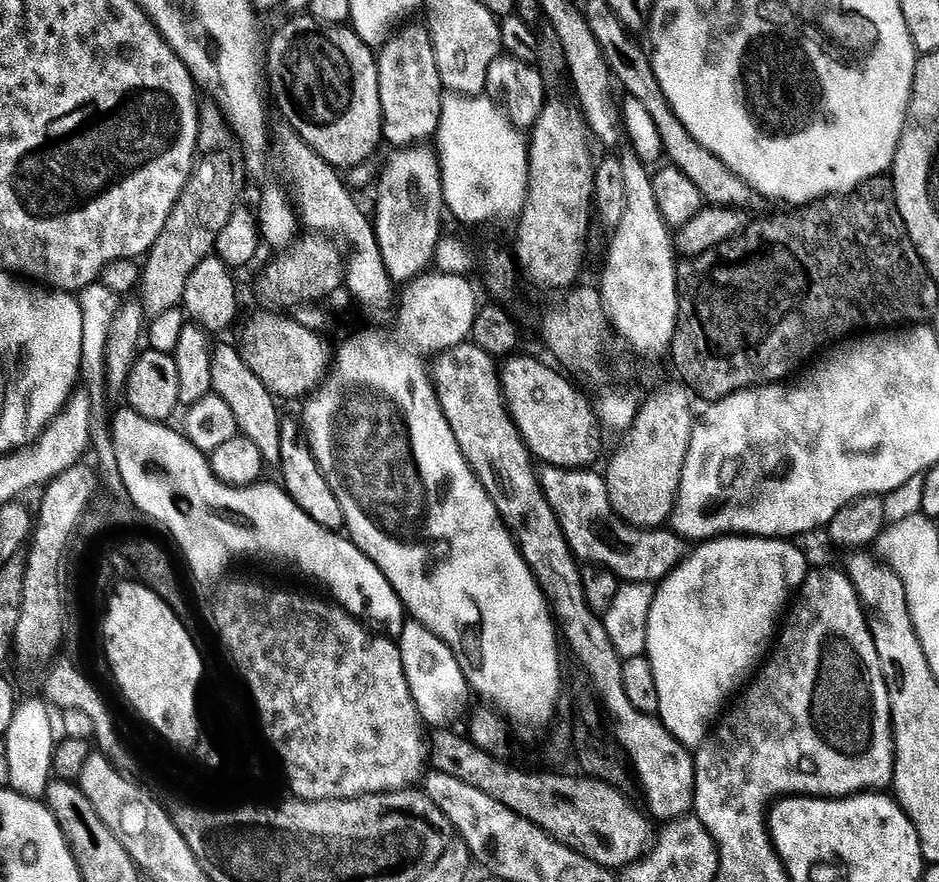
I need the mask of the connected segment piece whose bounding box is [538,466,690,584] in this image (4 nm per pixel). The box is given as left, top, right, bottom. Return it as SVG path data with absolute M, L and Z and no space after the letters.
M554 468L539 469L540 485L562 526L562 534L577 561L601 564L621 581L645 584L663 581L689 555L684 537L671 530L635 528L612 509L608 497L608 481L596 470Z

